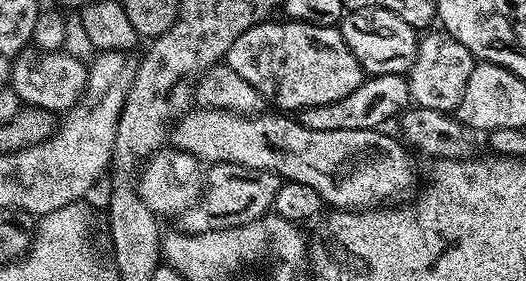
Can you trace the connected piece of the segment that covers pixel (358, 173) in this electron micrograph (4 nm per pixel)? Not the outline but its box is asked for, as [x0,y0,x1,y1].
[168,107,414,211]

